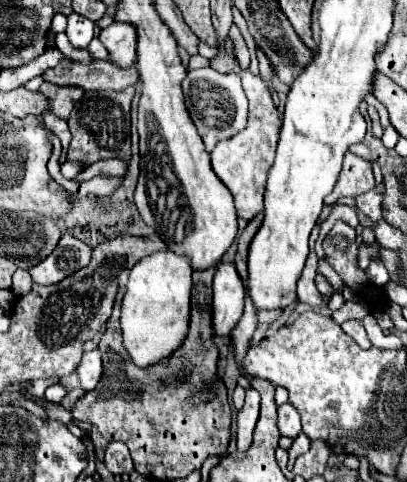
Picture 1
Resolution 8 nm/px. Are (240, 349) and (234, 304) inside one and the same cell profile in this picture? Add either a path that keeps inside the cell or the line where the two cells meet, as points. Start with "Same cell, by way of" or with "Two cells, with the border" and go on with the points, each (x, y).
Two cells, with the border (229, 336), (231, 335), (231, 330), (237, 325), (237, 322), (240, 321), (240, 319), (242, 318), (245, 309), (245, 294), (247, 292)

